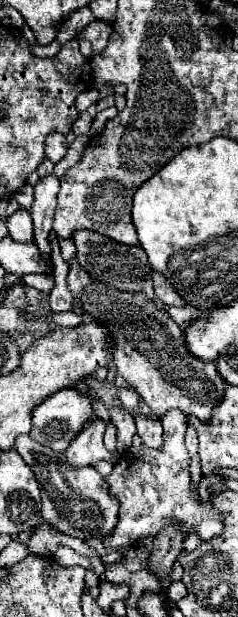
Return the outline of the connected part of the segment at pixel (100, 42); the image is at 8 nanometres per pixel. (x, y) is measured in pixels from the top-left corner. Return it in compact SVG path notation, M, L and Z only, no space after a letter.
M94 20L94 22L90 22L84 30L78 32L78 38L92 42L94 52L102 52L102 50L106 48L106 44L108 44L108 36L110 36L110 32L112 32L112 24L114 24L114 22Z

